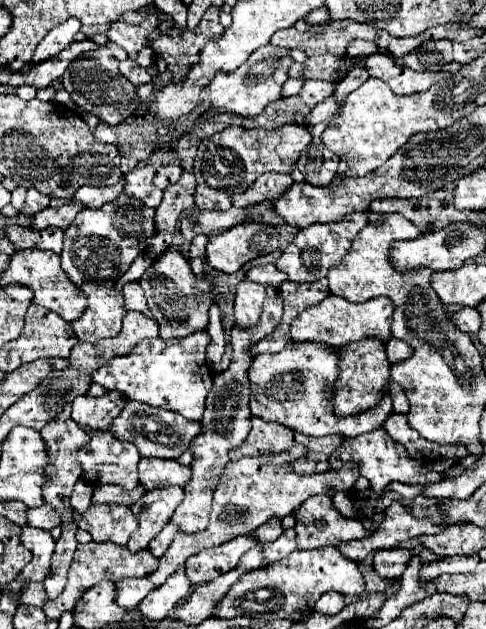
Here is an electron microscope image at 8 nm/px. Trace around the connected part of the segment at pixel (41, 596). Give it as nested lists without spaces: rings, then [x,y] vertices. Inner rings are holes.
[[[31,584],[21,594],[21,604],[31,604],[31,606],[43,608],[45,602],[47,602],[47,596],[45,596],[43,584]]]

